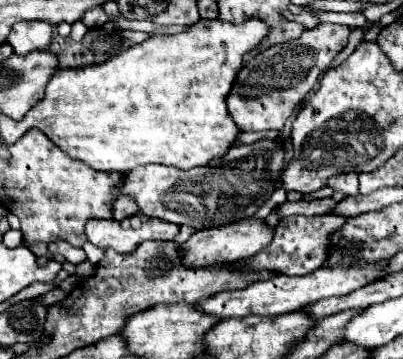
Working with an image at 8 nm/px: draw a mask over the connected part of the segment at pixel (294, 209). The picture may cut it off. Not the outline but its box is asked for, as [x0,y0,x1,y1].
[280,193,346,217]

